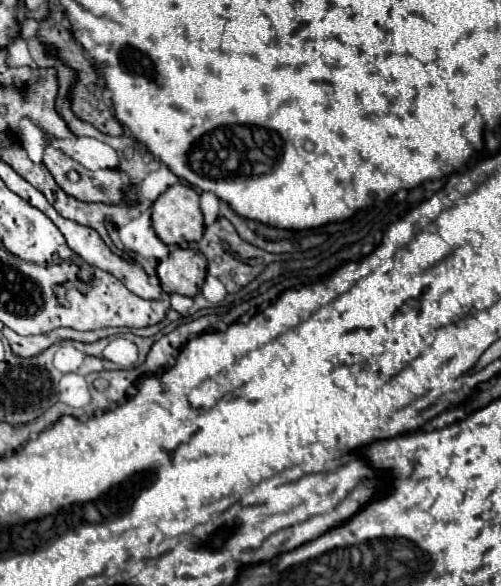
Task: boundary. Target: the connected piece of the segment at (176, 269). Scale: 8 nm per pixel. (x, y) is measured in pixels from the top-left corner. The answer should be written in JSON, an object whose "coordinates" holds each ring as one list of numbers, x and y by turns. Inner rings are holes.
{"coordinates":[[175,249,159,263,157,275,165,293,195,297,205,281,208,261,193,249]]}

